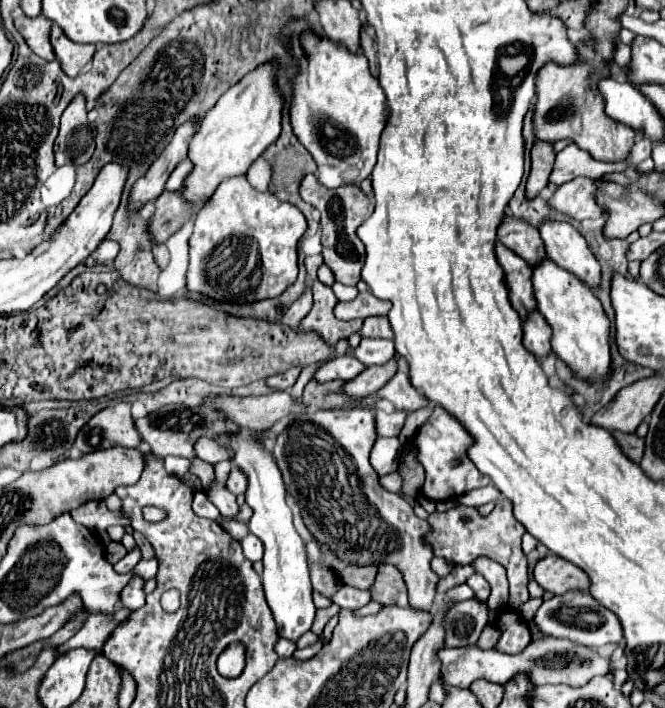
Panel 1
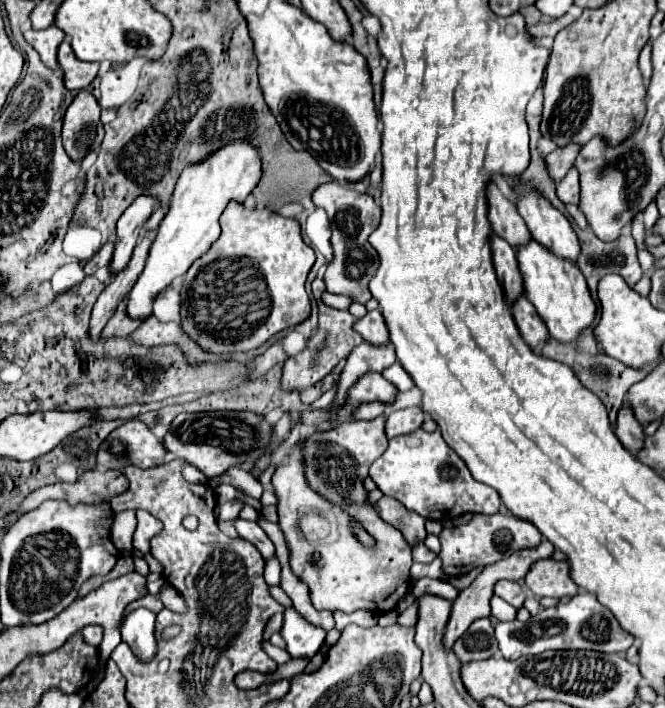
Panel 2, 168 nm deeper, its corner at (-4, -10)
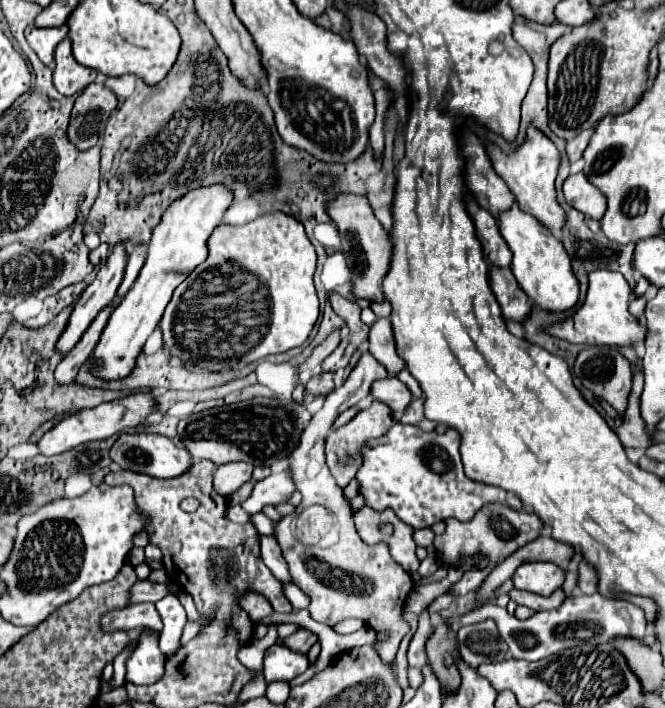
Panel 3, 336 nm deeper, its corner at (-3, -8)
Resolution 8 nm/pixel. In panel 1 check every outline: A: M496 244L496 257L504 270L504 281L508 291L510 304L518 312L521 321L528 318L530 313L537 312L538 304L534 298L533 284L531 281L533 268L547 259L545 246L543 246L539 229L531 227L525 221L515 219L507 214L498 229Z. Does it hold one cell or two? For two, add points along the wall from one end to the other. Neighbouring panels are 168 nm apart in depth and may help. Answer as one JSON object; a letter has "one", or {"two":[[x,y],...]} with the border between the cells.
{"A":{"two":[[498,241],[517,253],[532,268]]}}

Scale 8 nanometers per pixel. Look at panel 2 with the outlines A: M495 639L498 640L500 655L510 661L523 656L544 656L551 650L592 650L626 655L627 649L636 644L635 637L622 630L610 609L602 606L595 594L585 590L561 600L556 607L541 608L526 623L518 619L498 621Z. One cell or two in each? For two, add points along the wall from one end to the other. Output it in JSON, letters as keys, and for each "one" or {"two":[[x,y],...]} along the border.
{"A":"one"}

